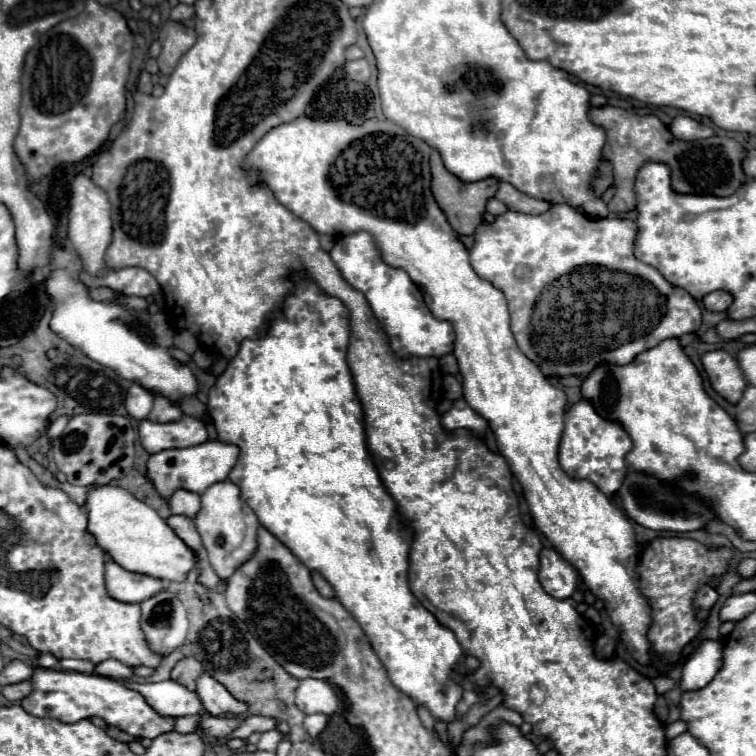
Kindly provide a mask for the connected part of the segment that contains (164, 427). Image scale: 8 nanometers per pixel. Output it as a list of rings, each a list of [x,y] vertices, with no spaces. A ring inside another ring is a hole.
[[[184,415],[176,423],[152,423],[142,421],[138,427],[140,443],[148,453],[158,453],[172,447],[192,447],[208,441],[208,433],[202,421]]]

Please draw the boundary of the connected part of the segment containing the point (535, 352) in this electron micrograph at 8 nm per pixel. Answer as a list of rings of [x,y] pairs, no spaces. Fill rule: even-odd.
[[[564,203],[554,205],[540,215],[506,211],[498,215],[494,223],[482,221],[476,227],[470,263],[482,279],[490,281],[504,293],[518,347],[546,377],[586,375],[602,361],[626,365],[638,353],[668,337],[698,331],[702,323],[698,303],[684,289],[670,285],[654,267],[634,257],[636,233],[636,221],[618,217],[590,219]]]

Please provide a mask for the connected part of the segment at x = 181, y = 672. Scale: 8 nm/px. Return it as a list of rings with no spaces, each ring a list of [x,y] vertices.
[[[184,657],[174,665],[170,677],[174,681],[182,683],[184,687],[188,687],[190,691],[194,691],[194,681],[198,679],[198,673],[202,673],[202,671],[204,671],[202,665],[194,657]]]

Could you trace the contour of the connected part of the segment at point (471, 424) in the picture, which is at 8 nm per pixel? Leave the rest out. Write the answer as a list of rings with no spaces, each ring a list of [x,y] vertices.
[[[456,399],[454,407],[442,415],[442,427],[448,431],[468,429],[474,435],[484,435],[484,431],[488,429],[488,421],[482,415],[474,413],[474,409],[470,409],[464,399]]]

